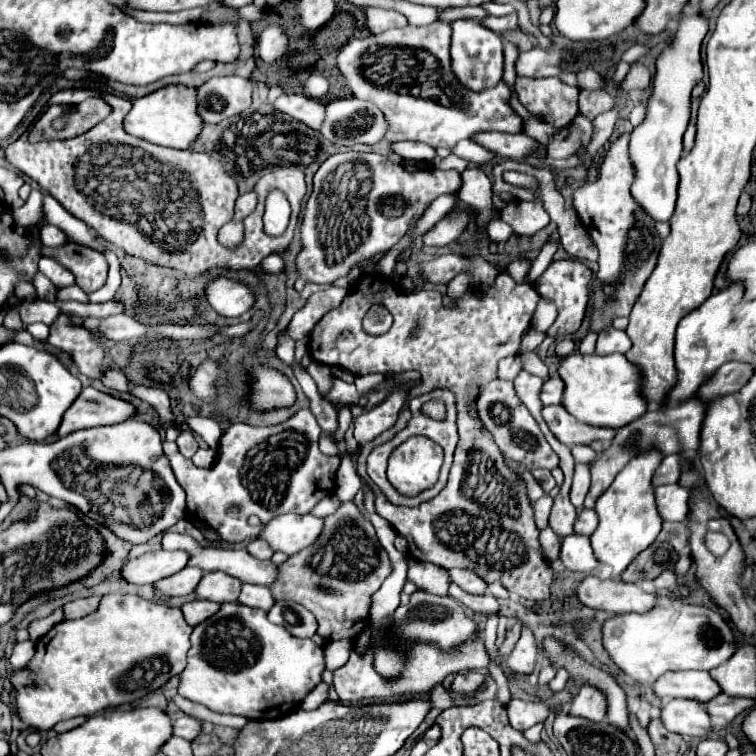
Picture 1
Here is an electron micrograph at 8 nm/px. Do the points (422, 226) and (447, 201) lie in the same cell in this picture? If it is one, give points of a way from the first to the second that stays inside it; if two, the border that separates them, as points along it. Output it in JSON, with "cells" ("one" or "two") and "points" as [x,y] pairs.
{"cells":"one","points":[[435,214]]}

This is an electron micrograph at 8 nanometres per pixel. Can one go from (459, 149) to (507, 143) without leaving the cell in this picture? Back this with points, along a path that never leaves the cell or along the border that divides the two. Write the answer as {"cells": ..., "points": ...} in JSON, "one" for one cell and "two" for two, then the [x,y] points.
{"cells":"two","points":[[470,139],[472,142],[476,142],[482,148],[486,148],[486,150],[495,154],[496,158]]}

